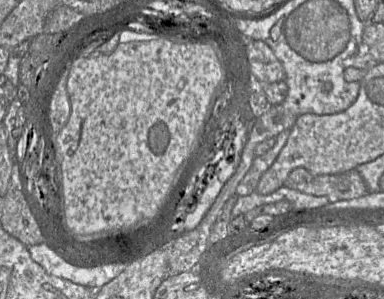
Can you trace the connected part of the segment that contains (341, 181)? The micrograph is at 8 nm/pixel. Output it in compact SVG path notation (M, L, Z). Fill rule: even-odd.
M298 167L287 176L284 186L314 196L326 196L329 202L368 194L368 188L356 169L338 174L315 175L303 167Z

